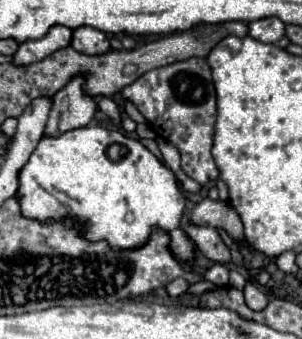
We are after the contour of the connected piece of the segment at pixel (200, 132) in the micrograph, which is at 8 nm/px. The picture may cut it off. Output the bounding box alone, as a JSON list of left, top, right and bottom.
[121,58,219,184]

